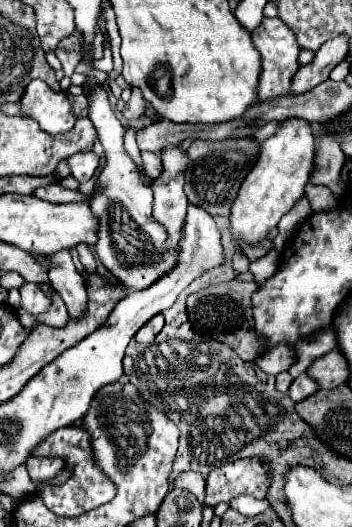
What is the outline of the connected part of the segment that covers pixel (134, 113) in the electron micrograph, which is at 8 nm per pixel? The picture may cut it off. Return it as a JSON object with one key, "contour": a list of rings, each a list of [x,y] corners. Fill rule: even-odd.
{"contour":[[[133,89],[133,95],[131,95],[129,103],[127,103],[125,109],[123,109],[123,117],[125,117],[127,121],[139,119],[139,117],[143,115],[143,111],[145,111],[145,103],[147,103],[147,101],[143,99],[141,91],[139,91],[139,89]]]}

